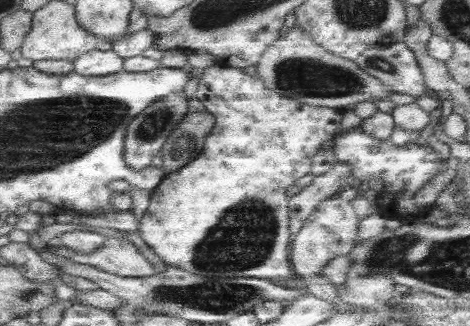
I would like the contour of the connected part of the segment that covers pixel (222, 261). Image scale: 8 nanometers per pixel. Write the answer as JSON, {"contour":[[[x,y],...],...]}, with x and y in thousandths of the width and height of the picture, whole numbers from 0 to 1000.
{"contour":[[[460,190],[451,202],[432,215],[426,236],[415,301],[434,322],[434,334],[453,347],[460,359],[460,387],[438,426],[436,457],[411,500],[400,500],[389,518],[372,531],[357,534],[338,571],[323,589],[321,623],[313,638],[309,666],[294,684],[294,718],[311,752],[351,807],[368,819],[391,822],[394,831],[415,844],[436,844],[453,853],[462,850],[515,850],[570,856],[600,877],[619,883],[619,874],[634,868],[649,880],[651,865],[626,831],[621,798],[617,794],[617,755],[621,752],[621,709],[617,706],[617,610],[611,580],[628,567],[632,549],[664,531],[664,509],[670,475],[687,457],[691,433],[711,433],[717,420],[717,396],[730,371],[730,337],[704,328],[674,328],[666,319],[640,316],[630,304],[619,304],[598,282],[577,279],[564,267],[562,245],[551,230],[536,230],[513,209],[487,206]]]}

